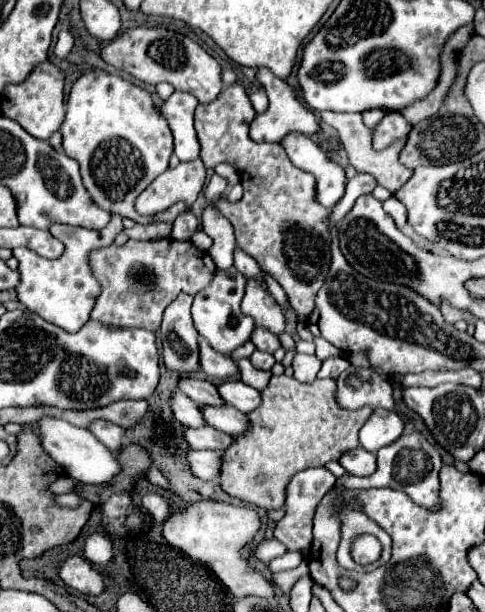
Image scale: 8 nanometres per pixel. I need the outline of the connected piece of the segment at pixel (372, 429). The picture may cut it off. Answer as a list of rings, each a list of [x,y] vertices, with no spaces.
[[[375,408],[371,418],[359,430],[359,442],[365,450],[375,454],[379,448],[399,440],[403,432],[405,432],[405,422],[401,420],[399,414],[395,414],[393,410]]]

